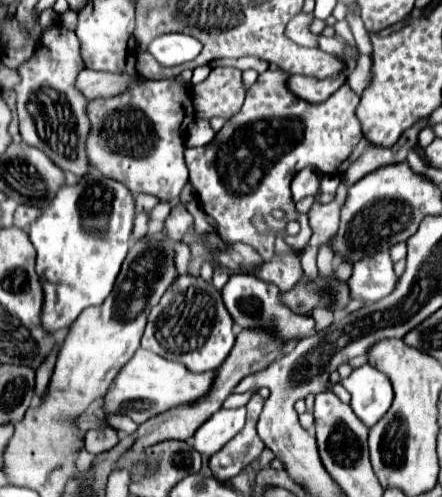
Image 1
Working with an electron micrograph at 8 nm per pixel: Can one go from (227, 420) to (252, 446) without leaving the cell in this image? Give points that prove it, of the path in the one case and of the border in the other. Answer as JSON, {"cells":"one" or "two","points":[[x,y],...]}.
{"cells":"two","points":[[209,458],[214,453],[220,452],[220,449],[223,449],[224,445],[244,428],[247,417],[246,406]]}

